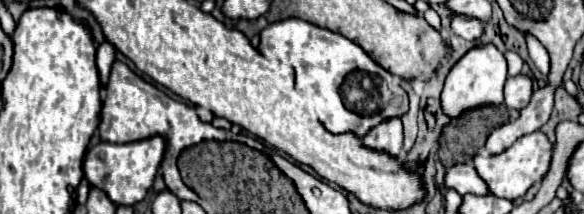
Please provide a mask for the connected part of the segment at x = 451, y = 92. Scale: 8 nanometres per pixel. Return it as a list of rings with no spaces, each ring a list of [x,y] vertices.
[[[478,46],[472,48],[448,74],[444,90],[442,90],[442,110],[448,118],[458,118],[462,112],[488,106],[488,104],[502,104],[502,88],[506,82],[506,58],[504,54],[492,46]]]

